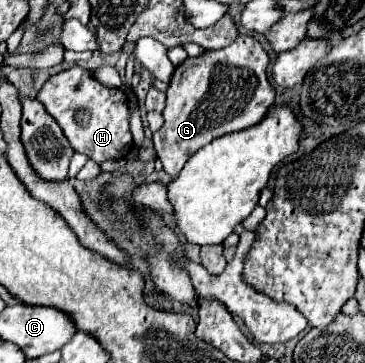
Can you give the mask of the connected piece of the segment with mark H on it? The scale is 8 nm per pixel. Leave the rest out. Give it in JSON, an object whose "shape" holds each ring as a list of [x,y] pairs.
{"shape":[[[72,65],[52,75],[36,97],[46,111],[58,121],[74,151],[88,155],[96,163],[106,159],[122,159],[132,149],[128,95],[122,89],[110,89],[98,83],[86,69]]]}

